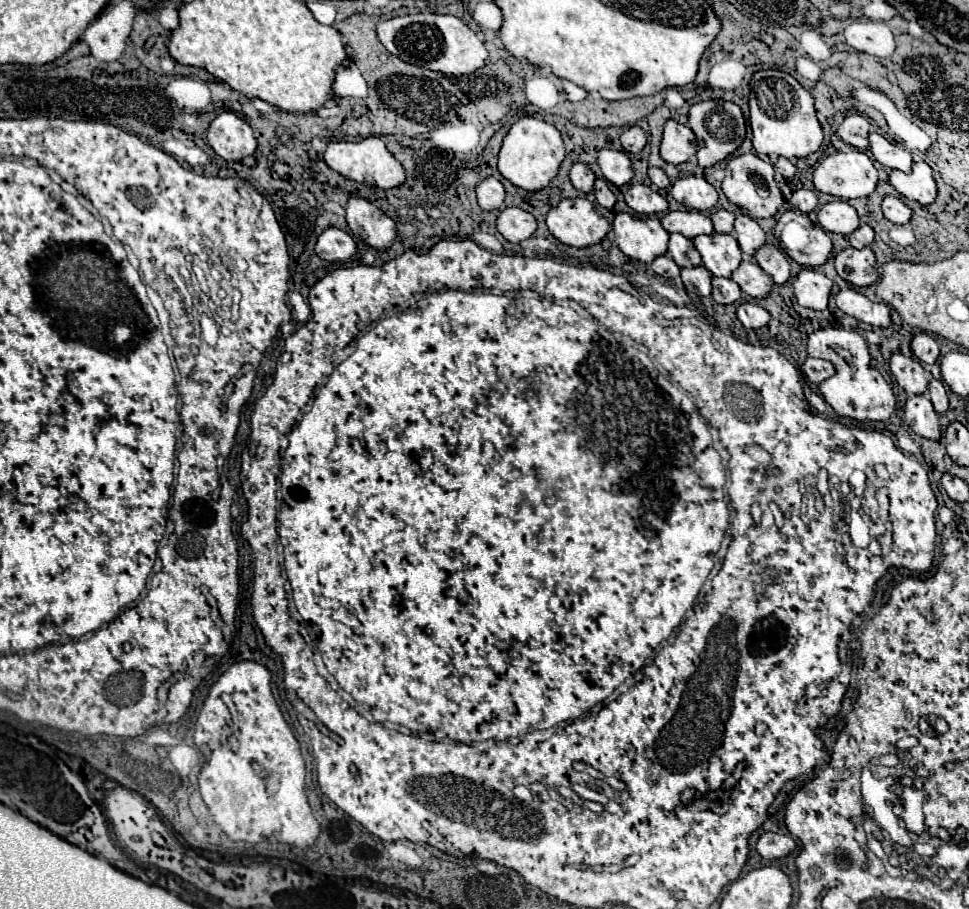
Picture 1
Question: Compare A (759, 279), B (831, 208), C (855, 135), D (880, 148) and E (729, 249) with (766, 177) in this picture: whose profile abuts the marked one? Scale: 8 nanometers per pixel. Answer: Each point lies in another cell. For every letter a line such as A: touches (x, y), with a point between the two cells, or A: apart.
A: apart
B: apart
C: apart
D: apart
E: apart

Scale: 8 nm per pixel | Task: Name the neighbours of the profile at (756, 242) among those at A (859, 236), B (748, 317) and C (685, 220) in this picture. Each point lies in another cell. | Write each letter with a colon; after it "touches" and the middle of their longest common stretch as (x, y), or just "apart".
A: apart
B: apart
C: apart

